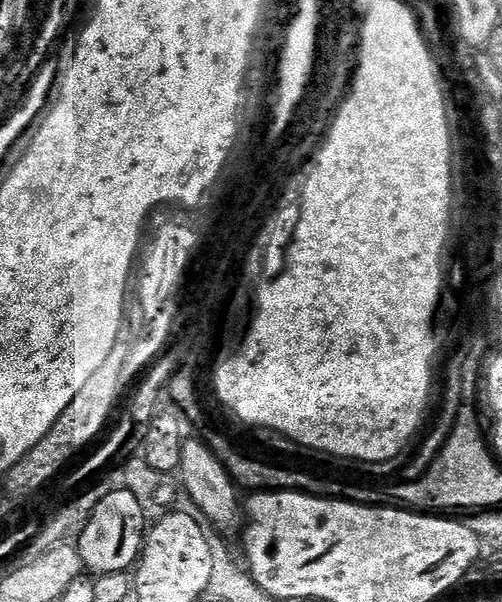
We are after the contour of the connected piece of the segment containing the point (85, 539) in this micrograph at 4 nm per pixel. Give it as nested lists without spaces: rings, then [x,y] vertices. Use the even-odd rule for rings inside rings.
[[[114,488],[95,507],[76,540],[85,569],[93,575],[129,571],[139,559],[146,532],[144,508],[138,498],[125,488]]]

